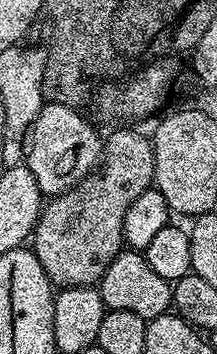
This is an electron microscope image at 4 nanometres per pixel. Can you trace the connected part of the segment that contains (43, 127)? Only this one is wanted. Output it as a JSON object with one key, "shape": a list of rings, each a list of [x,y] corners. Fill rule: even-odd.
{"shape":[[[45,103],[25,137],[25,158],[23,164],[29,168],[31,175],[35,175],[35,181],[39,184],[40,191],[44,196],[54,197],[64,193],[71,186],[82,181],[86,175],[92,173],[101,160],[103,152],[102,134],[97,134],[89,126],[88,119],[80,117],[77,113],[80,112],[71,105]]]}

